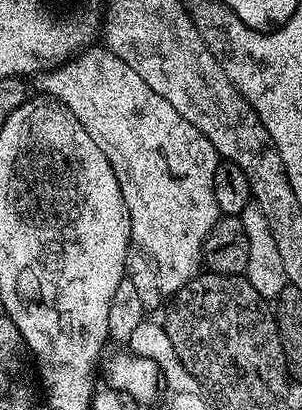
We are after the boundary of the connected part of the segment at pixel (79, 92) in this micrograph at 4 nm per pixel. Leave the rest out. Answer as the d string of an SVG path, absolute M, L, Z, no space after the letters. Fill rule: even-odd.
M93 49L82 50L68 63L53 71L42 71L36 76L35 87L37 83L42 96L52 97L67 105L67 109L75 113L79 125L87 129L91 141L103 149L103 157L111 161L111 169L115 169L123 201L129 210L132 242L136 246L138 243L145 251L153 251L157 258L156 290L169 297L202 270L201 247L219 218L213 188L219 156L211 141L207 141L207 137L203 137L203 133L195 129L191 121L179 117L175 108L166 99L159 97L159 93L155 93L155 89L151 89L151 85L147 85L147 81L143 81L143 77L139 77L131 65L127 65L127 61L104 49L89 50Z

